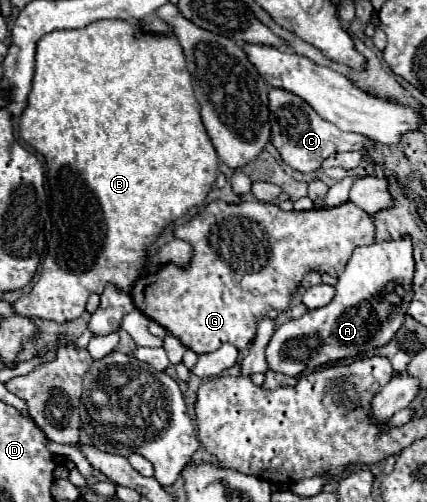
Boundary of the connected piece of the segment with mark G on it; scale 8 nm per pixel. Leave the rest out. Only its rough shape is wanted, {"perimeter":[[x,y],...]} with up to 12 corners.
{"perimeter":[[213,201],[129,295],[201,355],[375,241],[351,201]]}

